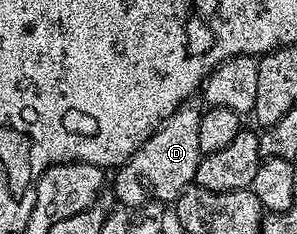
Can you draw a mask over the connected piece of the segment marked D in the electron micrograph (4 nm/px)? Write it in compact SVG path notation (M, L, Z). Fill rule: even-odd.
M190 97L185 100L184 104L180 109L178 109L175 113L171 113L166 117L163 122L161 122L161 126L157 128L156 131L153 132L153 135L149 140L145 142L142 147L138 147L136 153L125 163L121 164L120 167L116 168L114 177L111 179L111 187L113 183L113 195L118 199L118 204L124 205L126 208L138 208L144 204L149 203L150 201L166 201L165 199L169 199L169 201L176 200L177 196L181 195L185 192L185 188L190 186L197 178L197 170L199 169L199 165L201 164L201 150L199 149L199 121L201 120L201 110L203 107L202 100L197 97Z

